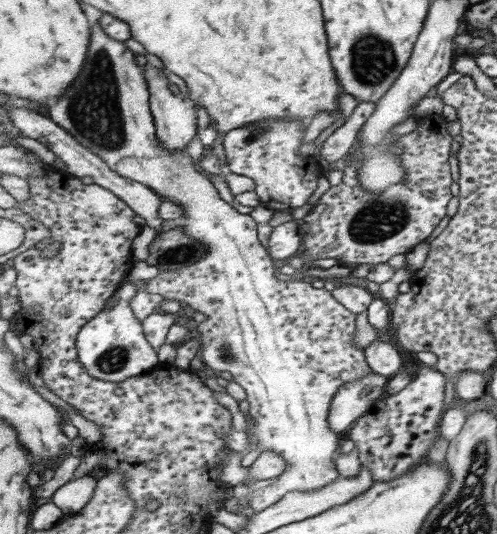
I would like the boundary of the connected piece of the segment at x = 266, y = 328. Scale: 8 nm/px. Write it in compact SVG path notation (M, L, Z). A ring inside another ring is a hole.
M97 20L92 29L92 44L83 72L66 94L49 108L49 113L57 125L69 131L84 147L100 155L115 173L144 183L164 199L180 203L186 212L178 223L191 237L208 247L208 255L201 261L181 269L161 270L160 275L143 283L149 293L185 302L207 317L197 324L197 336L202 341L201 360L216 373L228 371L232 380L245 389L250 406L246 431L252 443L247 451L253 451L255 447L259 447L260 451L278 451L290 465L271 486L256 489L244 482L230 489L233 498L247 499L253 514L257 515L293 491L309 493L323 490L342 478L339 467L335 467L339 435L332 430L328 420L332 401L346 383L369 375L372 369L366 358L367 350L360 348L355 341L358 315L345 307L332 291L313 287L311 279L281 283L275 277L272 255L257 237L257 221L249 214L236 211L233 204L223 201L213 181L204 171L195 169L193 158L187 152L171 153L161 144L152 114L151 97L144 67L137 65L135 53L125 43L111 39Z

